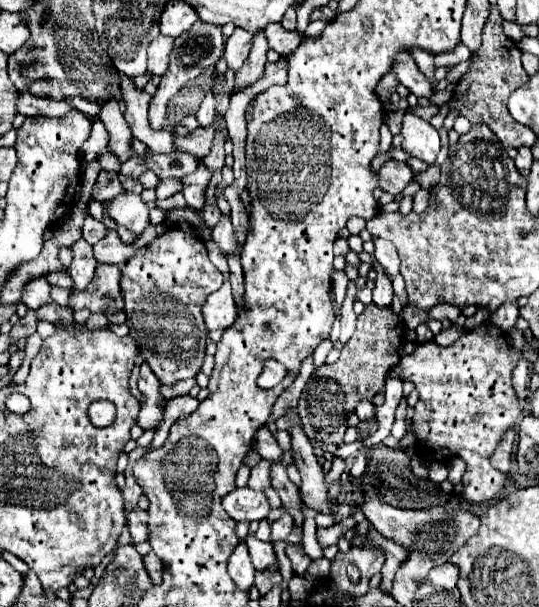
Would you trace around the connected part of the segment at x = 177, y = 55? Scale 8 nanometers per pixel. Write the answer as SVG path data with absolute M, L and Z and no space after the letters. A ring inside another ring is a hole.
M194 23L190 31L186 31L184 35L180 35L174 43L174 49L172 49L172 55L170 55L170 65L168 65L168 71L162 75L160 83L158 83L158 91L150 103L150 125L152 129L162 129L162 123L164 123L164 117L166 117L166 105L168 105L168 99L178 93L188 81L192 81L194 77L198 77L206 67L212 67L216 65L216 61L222 57L224 53L224 41L222 41L222 31L220 27L214 27L210 23Z

